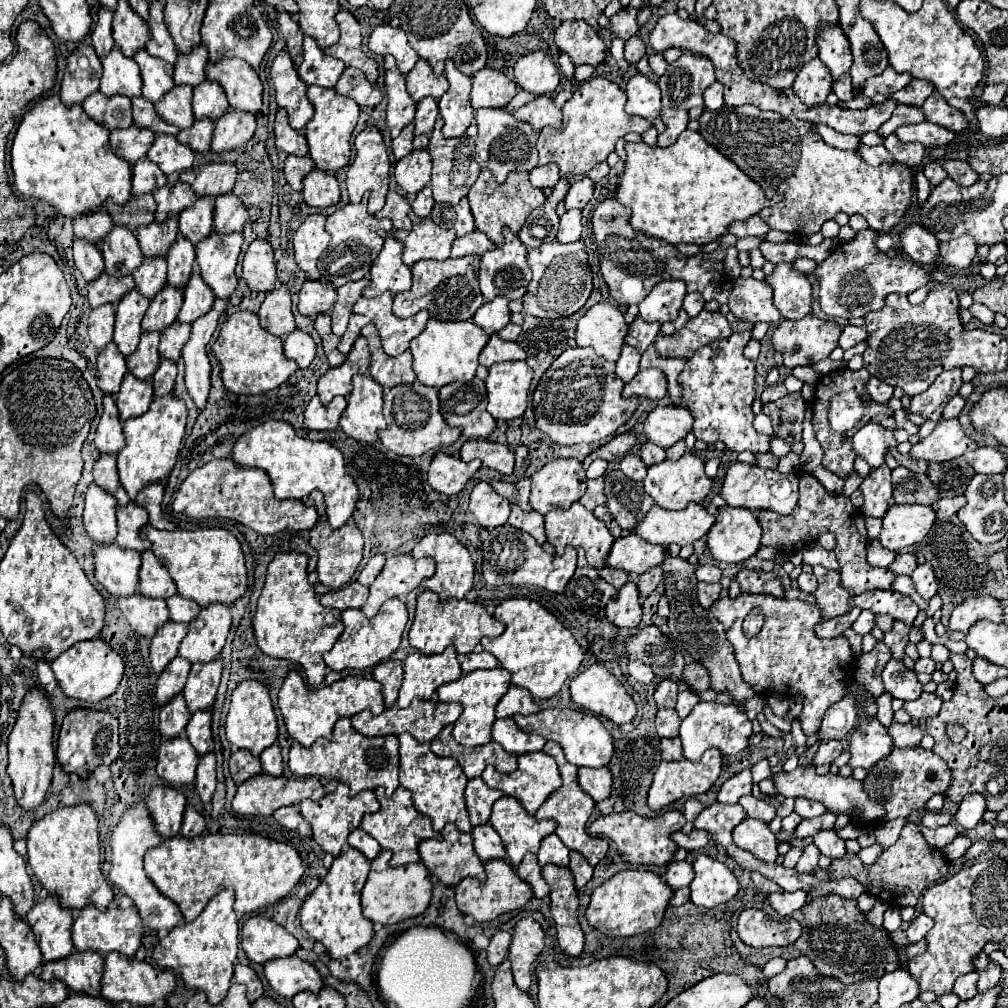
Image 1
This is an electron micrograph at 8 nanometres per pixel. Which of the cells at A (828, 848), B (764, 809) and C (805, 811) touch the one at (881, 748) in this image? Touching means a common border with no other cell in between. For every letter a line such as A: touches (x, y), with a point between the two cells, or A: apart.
A: apart
B: apart
C: apart

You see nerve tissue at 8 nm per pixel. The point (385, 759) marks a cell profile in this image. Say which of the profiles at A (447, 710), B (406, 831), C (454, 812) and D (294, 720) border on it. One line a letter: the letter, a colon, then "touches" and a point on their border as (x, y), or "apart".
A: touches (368, 735)
B: touches (384, 790)
C: touches (398, 760)
D: touches (321, 736)

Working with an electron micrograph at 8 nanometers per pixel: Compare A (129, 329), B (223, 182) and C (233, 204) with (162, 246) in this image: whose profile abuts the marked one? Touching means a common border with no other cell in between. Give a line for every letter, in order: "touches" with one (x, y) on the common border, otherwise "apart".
A: apart
B: apart
C: apart

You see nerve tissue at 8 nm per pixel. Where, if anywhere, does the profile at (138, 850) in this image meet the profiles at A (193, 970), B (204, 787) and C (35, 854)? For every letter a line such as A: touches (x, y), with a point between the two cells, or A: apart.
A: touches (176, 925)
B: apart
C: touches (109, 882)

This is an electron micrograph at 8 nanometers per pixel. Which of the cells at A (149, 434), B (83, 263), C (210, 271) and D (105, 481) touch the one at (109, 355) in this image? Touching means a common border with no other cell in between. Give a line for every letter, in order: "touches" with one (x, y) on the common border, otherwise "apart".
A: apart
B: apart
C: apart
D: apart

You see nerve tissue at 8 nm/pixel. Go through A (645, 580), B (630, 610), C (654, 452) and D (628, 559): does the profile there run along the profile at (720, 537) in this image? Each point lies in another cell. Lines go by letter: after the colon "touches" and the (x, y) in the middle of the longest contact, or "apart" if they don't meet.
A: apart
B: apart
C: apart
D: apart

